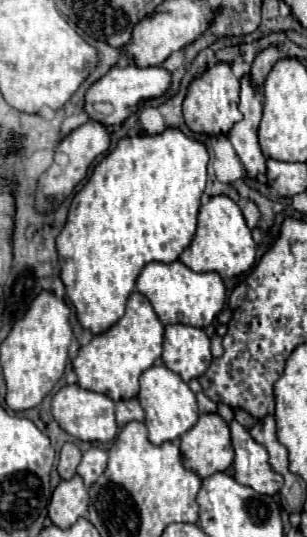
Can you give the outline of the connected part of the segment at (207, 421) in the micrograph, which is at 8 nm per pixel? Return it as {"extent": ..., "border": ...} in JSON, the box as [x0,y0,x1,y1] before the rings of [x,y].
{"extent":[179,414,233,478],"border":[[[201,414],[199,422],[179,438],[187,470],[199,478],[225,472],[233,464],[229,426],[219,414]]]}

